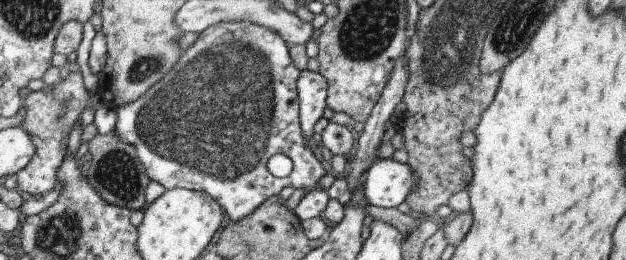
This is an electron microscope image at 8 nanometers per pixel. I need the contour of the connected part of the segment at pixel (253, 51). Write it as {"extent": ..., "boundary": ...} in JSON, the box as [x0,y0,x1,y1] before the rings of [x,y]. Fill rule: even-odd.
{"extent":[114,22,329,222],"boundary":[[[219,22],[216,26],[209,26],[206,30],[203,30],[196,38],[193,44],[190,44],[186,50],[182,51],[182,56],[178,58],[178,62],[172,66],[172,70],[169,70],[148,88],[148,90],[128,104],[117,106],[114,108],[114,114],[116,114],[116,122],[114,122],[114,134],[134,147],[136,156],[140,160],[140,164],[144,168],[144,174],[148,177],[148,180],[158,182],[160,186],[165,189],[172,189],[176,187],[182,187],[198,192],[206,192],[212,200],[216,200],[221,206],[222,210],[226,212],[230,222],[238,222],[242,218],[247,218],[250,212],[254,212],[264,200],[271,196],[276,196],[284,186],[291,186],[293,189],[304,189],[305,193],[298,202],[297,206],[292,210],[292,213],[299,220],[307,220],[310,218],[318,217],[322,214],[326,206],[326,202],[329,199],[326,189],[318,186],[318,181],[325,174],[324,168],[320,164],[312,151],[310,145],[306,144],[306,140],[302,138],[302,132],[299,124],[299,104],[298,97],[296,96],[296,80],[299,76],[299,70],[292,64],[288,54],[288,48],[285,42],[276,34],[275,30],[268,30],[268,28],[262,28],[262,26],[256,26],[256,24],[250,24],[250,22]],[[274,154],[284,154],[292,163],[292,168],[289,174],[285,177],[274,177],[266,169],[266,162],[270,156]]]}

